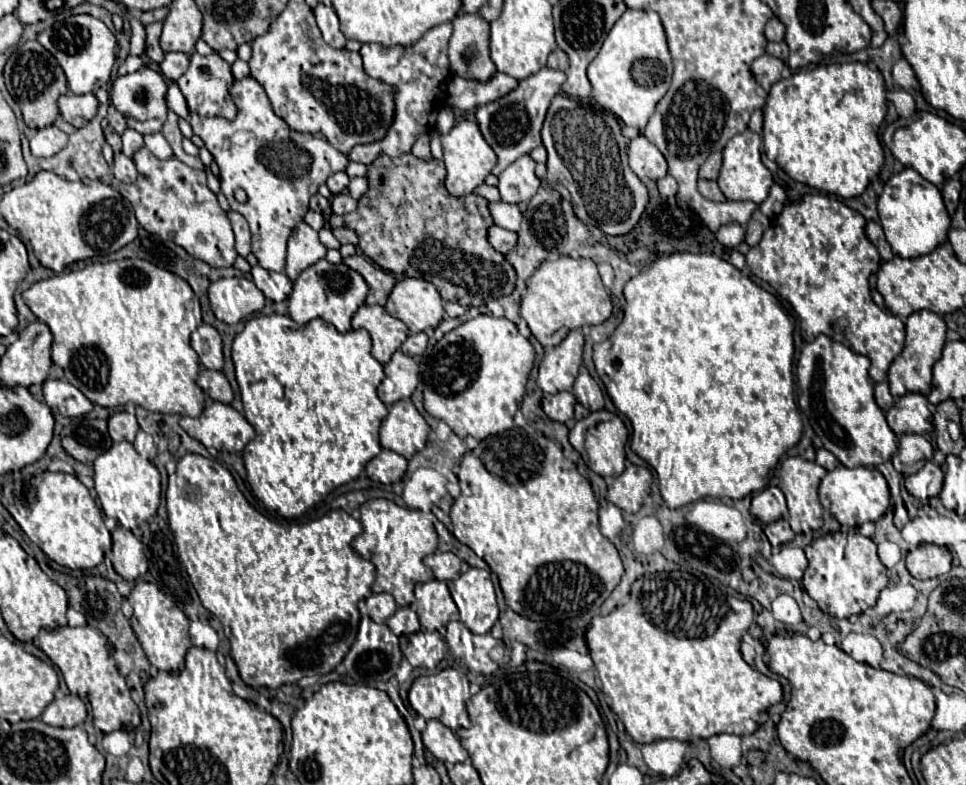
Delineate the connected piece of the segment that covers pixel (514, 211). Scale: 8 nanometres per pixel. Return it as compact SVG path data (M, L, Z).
M489 202L493 220L497 226L507 228L517 232L519 224L521 224L521 210L517 208L517 204L507 204L507 202Z

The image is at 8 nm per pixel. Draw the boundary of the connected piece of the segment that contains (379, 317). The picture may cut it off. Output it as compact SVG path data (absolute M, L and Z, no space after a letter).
M359 306L359 310L353 316L353 328L365 328L371 334L371 354L381 364L387 364L391 354L401 348L401 344L407 338L407 326L387 314L383 306Z

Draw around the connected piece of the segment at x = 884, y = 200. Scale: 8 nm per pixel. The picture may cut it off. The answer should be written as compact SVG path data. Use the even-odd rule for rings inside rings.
M905 168L903 172L893 174L885 182L877 208L887 242L891 244L893 252L901 258L917 258L929 254L941 242L947 240L949 214L945 210L941 192L931 182L921 178L913 168Z

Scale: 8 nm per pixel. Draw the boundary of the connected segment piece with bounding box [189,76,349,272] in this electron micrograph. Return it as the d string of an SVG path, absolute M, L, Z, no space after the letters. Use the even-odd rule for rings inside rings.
M247 76L235 80L233 100L239 108L239 114L233 122L199 122L199 116L193 114L189 118L189 124L195 134L203 132L199 136L203 136L207 150L219 164L221 190L227 196L231 208L245 216L245 220L249 222L253 254L257 256L259 264L265 270L283 272L287 258L287 240L293 228L303 220L305 212L309 210L309 196L315 194L317 188L331 174L345 172L349 158L335 146L331 146L325 138L317 138L313 134L303 134L295 130L291 132L291 128L273 112L263 86L255 78ZM241 138L245 138L247 144L237 144L237 140ZM237 188L243 188L247 192L247 202L235 200L233 192Z

